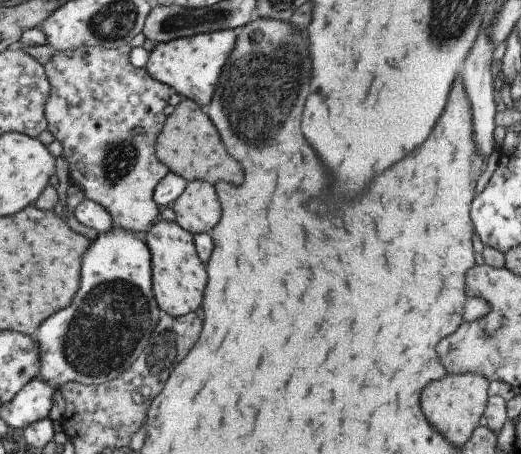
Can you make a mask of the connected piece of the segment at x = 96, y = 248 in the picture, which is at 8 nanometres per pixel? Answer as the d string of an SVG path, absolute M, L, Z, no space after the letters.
M113 229L97 236L83 255L81 287L69 307L49 317L34 338L40 349L40 375L37 378L60 389L64 383L79 382L83 385L99 385L113 381L135 363L141 351L151 341L153 328L162 314L152 286L152 255L144 238L134 231Z

